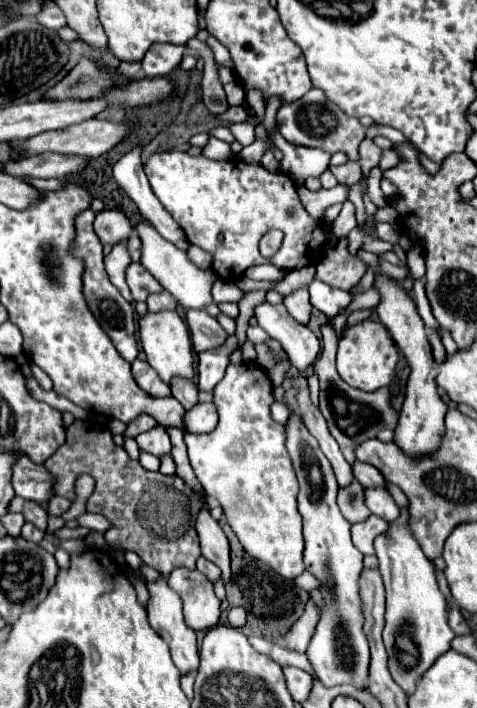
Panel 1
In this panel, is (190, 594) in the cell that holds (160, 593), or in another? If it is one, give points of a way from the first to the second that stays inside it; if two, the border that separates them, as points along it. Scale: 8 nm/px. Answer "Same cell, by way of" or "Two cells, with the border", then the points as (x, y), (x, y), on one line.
Two cells, with the border (168, 577), (169, 586), (181, 597), (183, 618), (185, 624), (187, 624), (187, 626), (190, 626), (191, 630), (194, 630), (196, 632)

